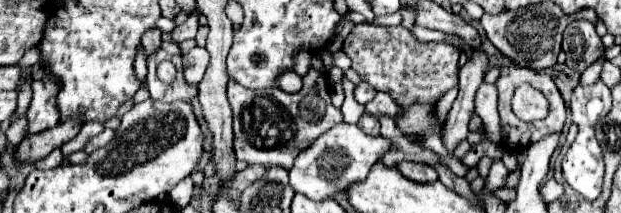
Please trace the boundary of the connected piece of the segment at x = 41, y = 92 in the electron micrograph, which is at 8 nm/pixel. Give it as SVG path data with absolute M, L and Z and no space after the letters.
M45 75L41 81L33 81L33 101L27 111L29 129L27 133L39 133L43 129L55 127L61 119L57 115L57 91L61 89L61 83L53 79L53 75Z

